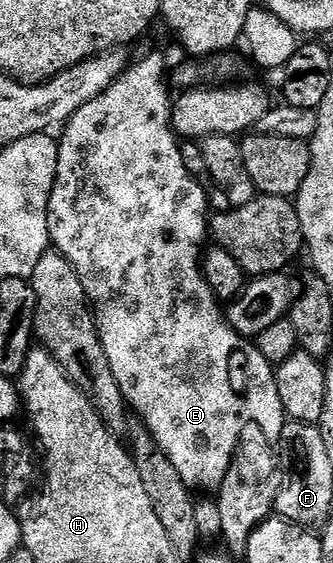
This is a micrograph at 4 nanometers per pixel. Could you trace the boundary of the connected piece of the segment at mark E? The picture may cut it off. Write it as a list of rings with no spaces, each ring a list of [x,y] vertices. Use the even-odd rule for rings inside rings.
[[[157,51],[135,60],[134,63],[132,60],[121,72],[121,76],[103,94],[95,97],[95,101],[87,101],[83,109],[76,111],[68,123],[64,124],[60,132],[62,135],[59,135],[57,145],[59,161],[55,185],[51,189],[47,229],[50,244],[63,257],[67,257],[75,273],[79,273],[79,281],[85,290],[86,299],[91,304],[91,314],[96,322],[97,332],[101,335],[101,344],[107,353],[107,361],[111,361],[111,373],[115,373],[115,381],[119,381],[119,389],[132,414],[133,411],[137,414],[136,418],[150,431],[159,449],[166,454],[172,465],[175,465],[176,472],[193,493],[199,491],[213,493],[223,485],[223,477],[227,476],[233,455],[236,454],[246,434],[244,431],[254,423],[257,426],[255,428],[259,429],[266,440],[280,440],[287,416],[283,409],[283,401],[279,401],[279,385],[274,364],[269,363],[267,357],[263,357],[263,353],[259,353],[256,342],[244,339],[229,324],[228,318],[223,314],[222,304],[215,298],[209,283],[205,280],[203,248],[211,235],[211,223],[207,215],[205,219],[205,206],[208,205],[209,199],[205,196],[204,189],[193,180],[193,175],[185,164],[185,155],[180,147],[182,144],[173,133],[172,112],[173,99],[165,88],[165,59]]]

